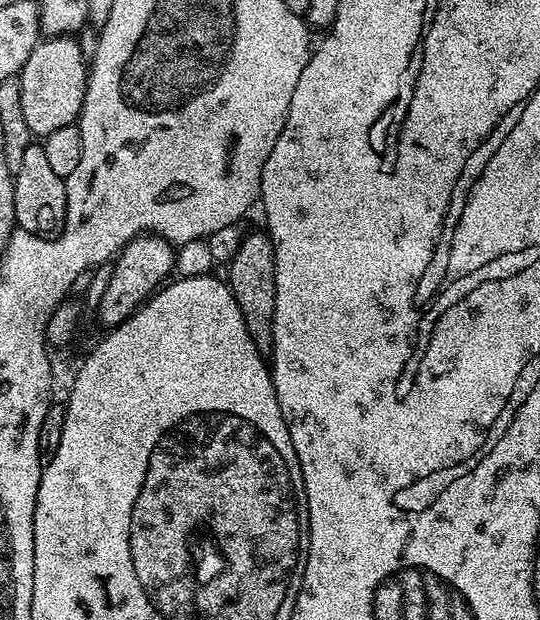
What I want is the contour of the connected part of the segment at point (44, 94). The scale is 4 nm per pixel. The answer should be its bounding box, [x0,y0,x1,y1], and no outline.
[18,36,89,138]

